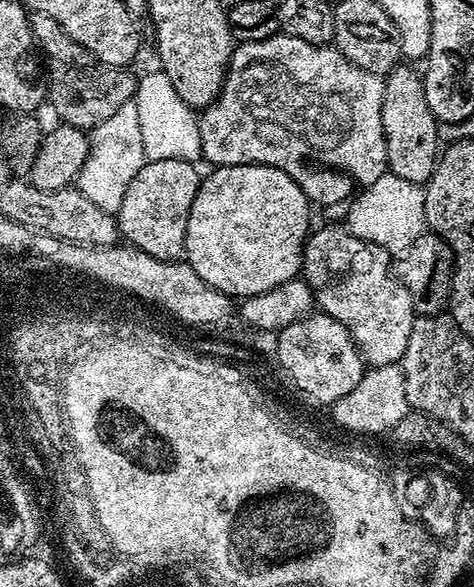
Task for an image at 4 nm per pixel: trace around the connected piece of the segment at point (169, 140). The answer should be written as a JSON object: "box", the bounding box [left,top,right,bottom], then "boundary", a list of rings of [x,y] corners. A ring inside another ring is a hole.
{"box":[133,70,201,163],"boundary":[[[154,70],[146,77],[141,77],[133,102],[138,111],[140,140],[143,142],[147,161],[179,159],[182,162],[195,163],[201,159],[201,130],[197,113],[177,96],[173,82],[163,71]]]}

